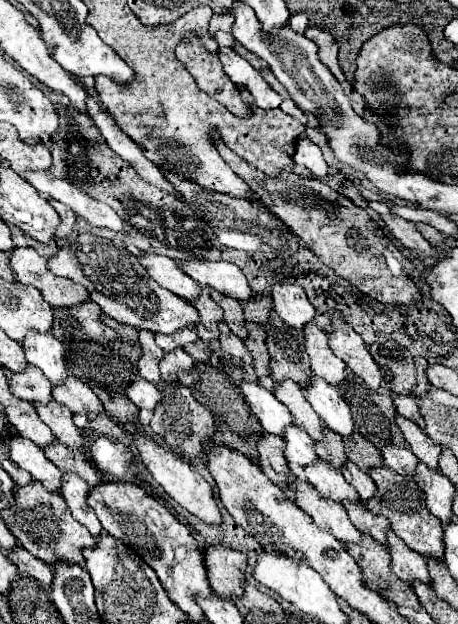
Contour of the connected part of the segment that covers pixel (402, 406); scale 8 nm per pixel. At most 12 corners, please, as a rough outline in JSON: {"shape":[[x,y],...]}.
{"shape":[[395,395],[397,413],[421,427],[417,399],[411,395]]}

